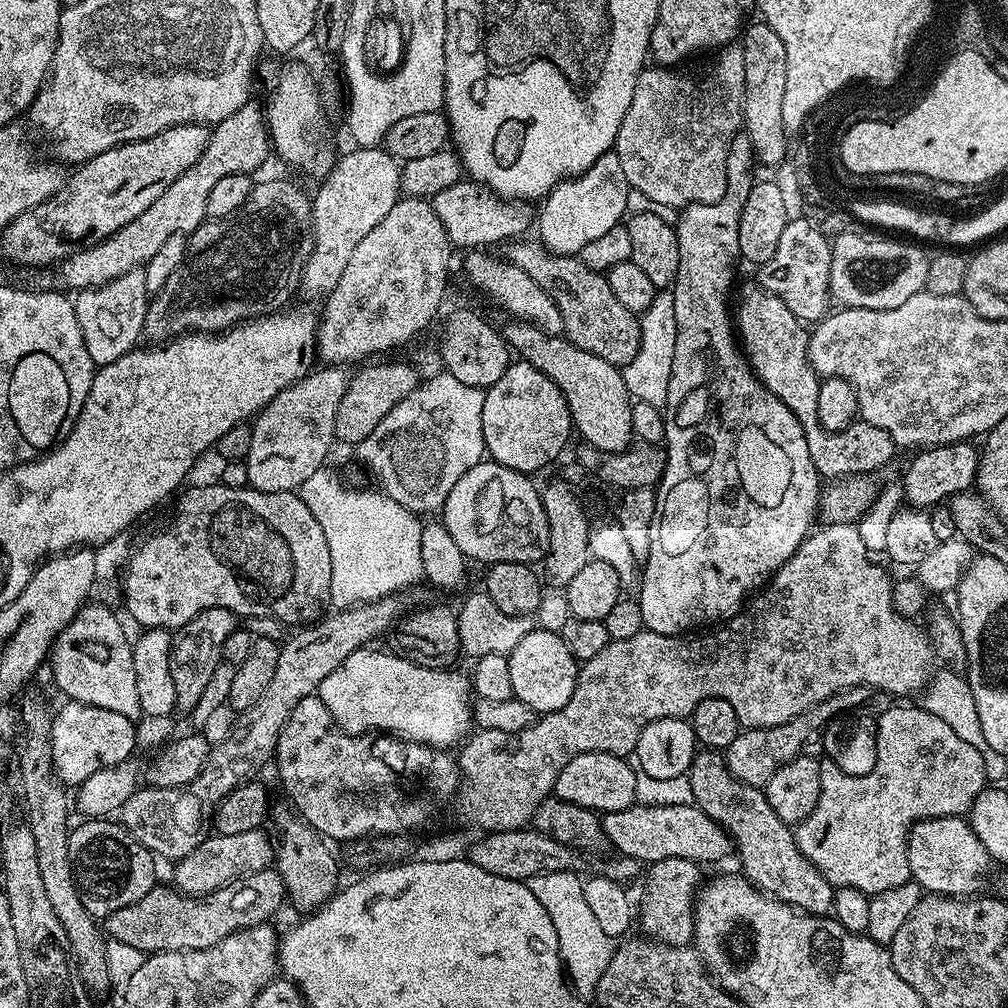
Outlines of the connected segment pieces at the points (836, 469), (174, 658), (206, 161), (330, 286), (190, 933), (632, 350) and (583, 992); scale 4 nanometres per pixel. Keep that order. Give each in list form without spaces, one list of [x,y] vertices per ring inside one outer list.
[[[755,283],[752,284],[746,285],[741,290],[740,305],[737,308],[735,305],[734,308],[734,328],[738,333],[739,343],[742,345],[742,351],[748,363],[752,365],[756,379],[798,418],[806,434],[806,442],[810,446],[810,458],[814,462],[816,471],[828,482],[841,480],[843,476],[867,476],[879,473],[879,468],[886,467],[891,462],[892,455],[898,452],[897,444],[890,438],[890,434],[886,434],[886,430],[878,430],[878,426],[870,426],[863,422],[852,424],[841,432],[827,432],[820,426],[818,422],[818,377],[808,360],[809,329],[791,312],[786,302],[782,302],[782,298],[770,294]]]
[[[207,608],[202,610],[190,622],[186,622],[175,633],[170,654],[170,676],[174,678],[176,712],[191,714],[198,706],[206,685],[209,684],[214,670],[224,660],[226,638],[238,630],[238,617],[231,608]]]
[[[255,102],[243,104],[237,112],[230,114],[230,118],[214,125],[208,133],[208,145],[202,158],[198,158],[198,162],[194,162],[194,166],[190,166],[190,170],[186,170],[181,176],[174,178],[174,182],[170,182],[166,194],[162,194],[162,198],[157,198],[147,210],[142,210],[142,214],[138,214],[138,218],[134,218],[134,222],[126,222],[126,226],[122,226],[122,230],[118,230],[110,238],[89,248],[79,249],[55,265],[56,280],[61,284],[57,285],[64,290],[69,290],[68,288],[72,288],[71,290],[101,288],[102,285],[110,283],[111,280],[122,274],[137,271],[141,266],[148,264],[150,258],[154,258],[154,253],[166,243],[166,238],[170,238],[170,234],[188,236],[195,232],[199,224],[204,223],[208,216],[206,201],[210,198],[210,190],[214,190],[215,184],[221,178],[230,178],[230,174],[242,174],[243,176],[256,174],[256,171],[267,162],[268,152],[270,156],[268,126],[264,119],[263,107],[259,103],[256,105]]]
[[[353,147],[353,152],[348,152],[339,157],[332,172],[323,177],[320,189],[316,196],[311,197],[312,201],[312,253],[308,255],[308,261],[304,264],[304,269],[300,275],[300,288],[308,291],[310,295],[316,296],[327,294],[338,286],[338,278],[342,278],[342,270],[346,270],[351,256],[354,254],[354,246],[390,214],[390,206],[394,206],[396,201],[401,199],[400,174],[401,165],[396,157],[390,155],[383,147],[362,148]]]
[[[275,867],[205,896],[183,896],[175,887],[160,887],[153,886],[145,896],[138,898],[138,902],[130,902],[130,906],[122,906],[122,910],[108,915],[107,935],[145,954],[206,950],[230,934],[269,923],[273,919],[271,916],[286,904],[284,883]]]
[[[520,238],[511,245],[506,256],[507,263],[518,266],[554,298],[564,323],[563,335],[578,350],[598,354],[606,362],[617,366],[630,363],[639,352],[640,322],[638,316],[622,306],[610,288],[607,275],[590,270],[580,261],[579,255],[560,256],[549,252],[539,239]]]
[[[545,872],[527,881],[529,890],[546,906],[554,930],[558,930],[560,959],[564,962],[567,975],[574,985],[574,991],[581,998],[595,997],[598,978],[610,966],[610,958],[616,953],[617,941],[602,930],[602,925],[594,918],[586,902],[584,880],[575,872]]]

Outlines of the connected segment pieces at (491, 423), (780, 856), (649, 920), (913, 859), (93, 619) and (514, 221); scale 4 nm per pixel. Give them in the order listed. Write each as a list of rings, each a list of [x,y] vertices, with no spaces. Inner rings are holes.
[[[523,362],[509,363],[506,374],[502,374],[494,386],[487,388],[480,402],[480,415],[487,455],[497,464],[525,474],[533,474],[539,468],[546,467],[551,460],[558,459],[560,451],[568,444],[568,435],[574,432],[572,415],[560,387],[546,374],[542,374],[542,370]]]
[[[716,750],[697,751],[692,771],[687,778],[693,788],[694,803],[697,808],[701,808],[707,816],[714,818],[714,822],[721,824],[728,837],[732,839],[735,855],[740,855],[742,874],[755,888],[772,897],[773,900],[780,900],[784,904],[789,904],[791,908],[798,908],[810,916],[828,916],[832,910],[832,898],[834,889],[830,881],[817,870],[816,867],[798,850],[795,831],[774,814],[774,809],[770,807],[770,802],[764,796],[761,789],[743,784],[741,780],[735,780],[730,774],[730,770],[724,765],[723,755]]]
[[[662,858],[647,865],[644,880],[644,897],[638,900],[638,928],[649,940],[683,948],[693,943],[692,922],[694,897],[701,887],[701,865],[686,858]],[[648,872],[648,877],[647,876]]]
[[[943,816],[920,820],[908,832],[908,865],[912,879],[925,893],[937,896],[968,898],[980,888],[988,872],[990,857],[986,846],[974,834],[964,816]]]
[[[89,602],[57,636],[50,653],[52,676],[68,700],[80,700],[83,704],[93,704],[102,710],[114,710],[114,714],[126,714],[126,718],[130,718],[133,722],[139,721],[142,713],[138,702],[138,678],[134,678],[132,645],[133,641],[130,636],[128,640],[119,618],[106,605]]]
[[[461,178],[457,184],[454,186],[446,186],[446,190],[438,190],[438,194],[436,196],[431,197],[430,203],[432,208],[438,214],[438,218],[442,222],[442,226],[446,230],[446,234],[450,238],[450,242],[453,246],[457,249],[464,248],[463,250],[480,250],[483,249],[485,246],[492,246],[488,244],[496,244],[499,240],[508,240],[511,241],[513,238],[519,237],[521,234],[527,233],[524,232],[527,230],[528,227],[533,227],[534,224],[534,208],[531,203],[528,202],[513,202],[510,200],[503,199],[497,195],[495,195],[491,190],[488,188],[487,184],[478,184],[475,180],[471,178]]]

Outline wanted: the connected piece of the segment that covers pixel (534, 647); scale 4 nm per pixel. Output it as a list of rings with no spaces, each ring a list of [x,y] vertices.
[[[533,627],[532,631],[526,634],[526,638],[522,638],[522,642],[518,642],[518,646],[514,646],[514,650],[508,653],[507,658],[513,697],[526,703],[536,714],[562,710],[562,706],[566,706],[566,702],[570,702],[576,685],[578,661],[574,658],[574,654],[570,654],[570,646],[566,646],[559,631],[552,629],[551,632],[548,628]]]

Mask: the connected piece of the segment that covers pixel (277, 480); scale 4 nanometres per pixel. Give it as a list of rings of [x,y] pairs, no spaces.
[[[340,366],[318,368],[278,393],[255,417],[246,463],[249,485],[260,492],[298,490],[310,474],[325,467],[324,459],[336,440],[334,418],[338,418],[338,402],[346,394],[350,376]]]

